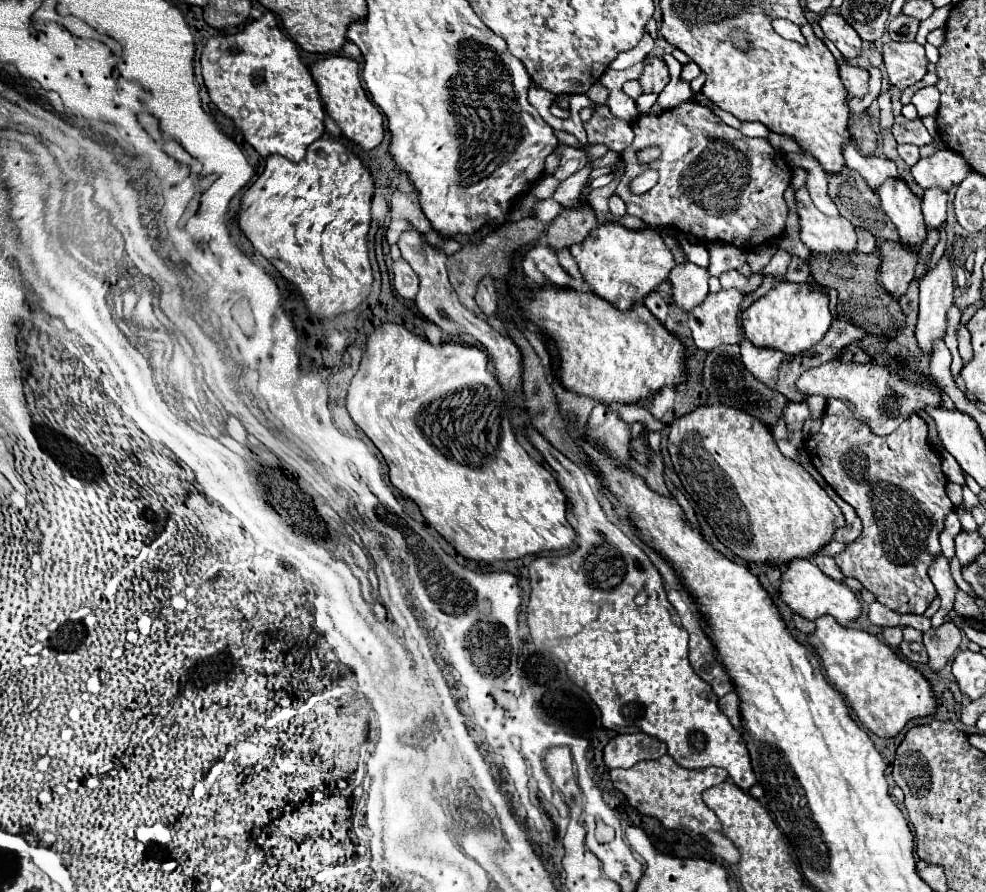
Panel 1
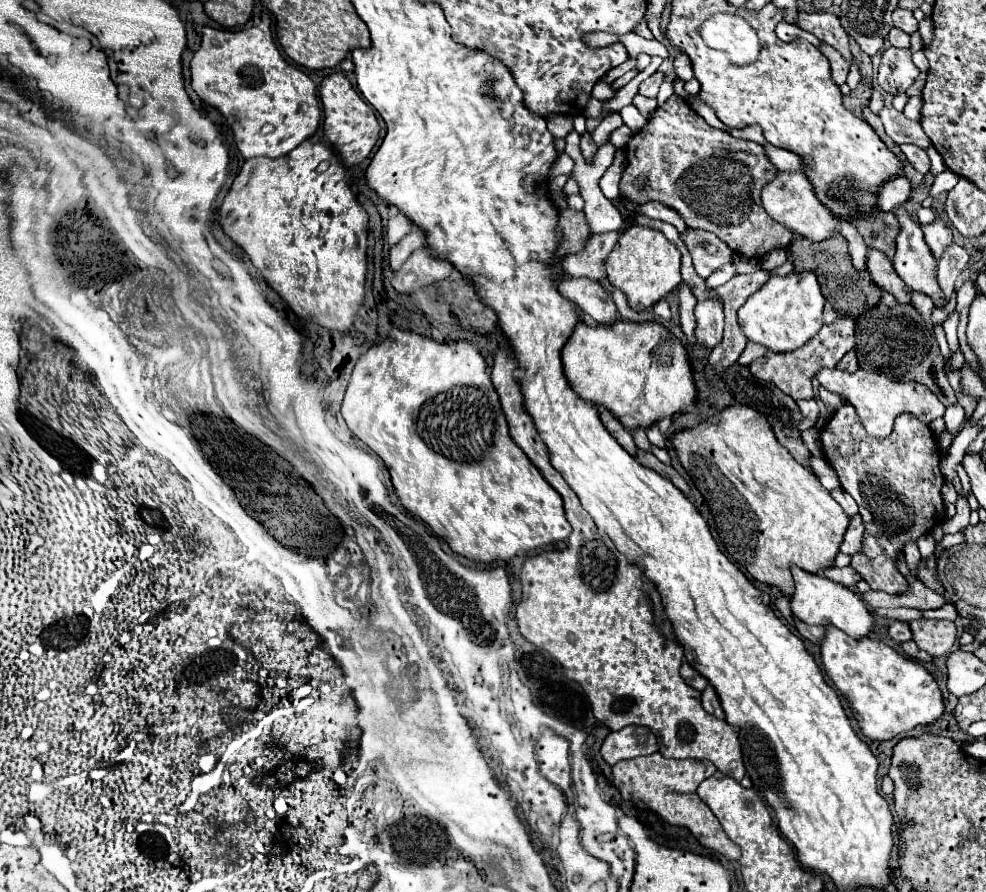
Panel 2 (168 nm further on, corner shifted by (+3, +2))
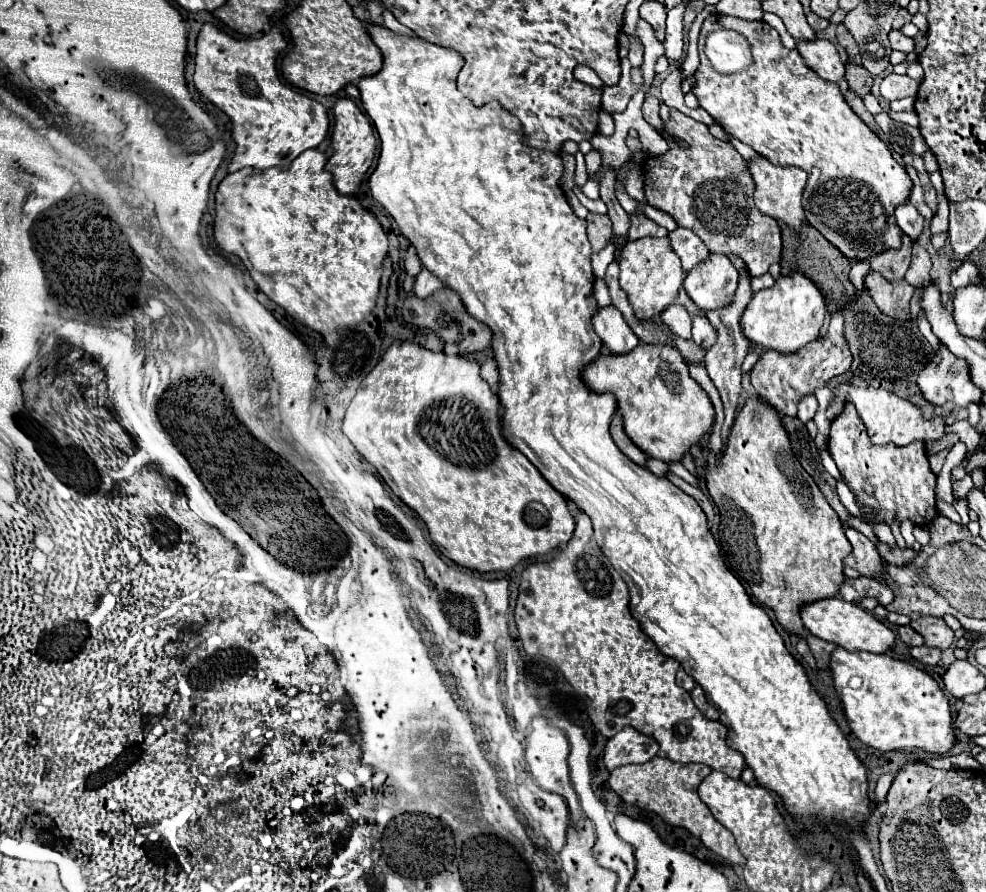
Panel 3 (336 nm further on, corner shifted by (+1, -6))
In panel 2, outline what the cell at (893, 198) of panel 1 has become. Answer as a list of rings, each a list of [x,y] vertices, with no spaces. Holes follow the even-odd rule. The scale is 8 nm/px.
[[[899,207],[895,211],[899,223],[901,223],[901,233],[897,237],[897,253],[895,253],[895,259],[893,259],[893,267],[897,271],[897,275],[913,289],[913,291],[919,291],[923,295],[927,295],[935,307],[943,309],[945,307],[945,295],[937,283],[937,259],[933,257],[929,245],[925,243],[925,237],[923,237],[923,231],[921,231],[921,225],[915,223],[907,211],[903,207]]]

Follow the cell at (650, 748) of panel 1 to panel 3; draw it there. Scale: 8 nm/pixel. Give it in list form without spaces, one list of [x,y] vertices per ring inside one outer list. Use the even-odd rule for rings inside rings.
[[[627,727],[607,741],[603,763],[609,771],[613,771],[627,763],[651,761],[657,755],[657,751],[659,745],[655,739],[639,733],[633,727]]]

